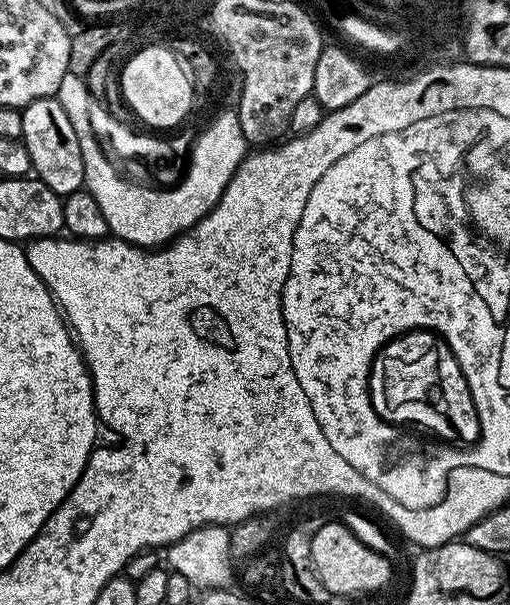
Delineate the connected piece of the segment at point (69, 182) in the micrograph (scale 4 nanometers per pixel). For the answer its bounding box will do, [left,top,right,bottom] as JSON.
[21,96,85,197]

